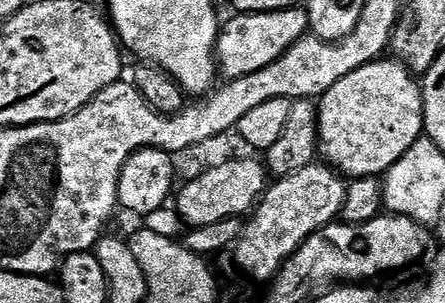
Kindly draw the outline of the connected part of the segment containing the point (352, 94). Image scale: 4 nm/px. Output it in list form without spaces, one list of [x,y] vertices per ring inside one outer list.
[[[376,59],[345,75],[318,98],[317,108],[318,152],[332,169],[351,179],[386,174],[425,133],[420,82],[394,59]]]

